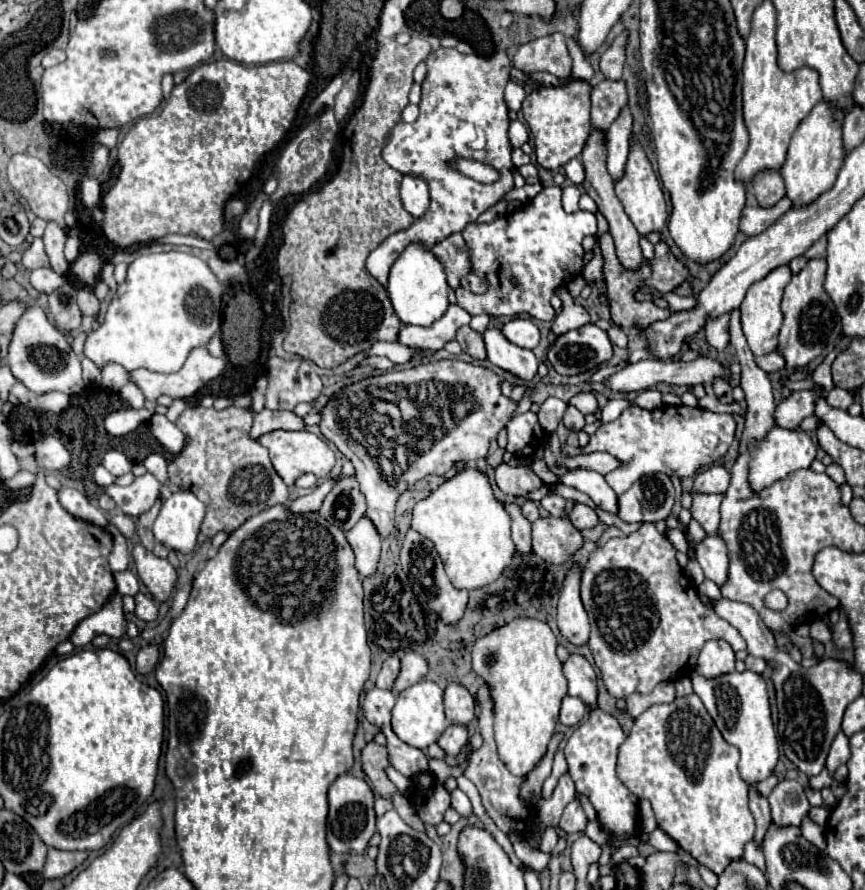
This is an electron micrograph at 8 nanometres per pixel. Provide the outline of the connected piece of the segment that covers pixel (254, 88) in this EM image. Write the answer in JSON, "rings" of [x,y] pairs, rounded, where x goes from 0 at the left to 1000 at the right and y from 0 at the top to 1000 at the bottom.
{"rings":[[[252,67],[224,76],[210,94],[201,97],[183,133],[162,133],[139,160],[139,196],[118,222],[120,265],[141,279],[194,263],[227,263],[236,270],[250,267],[259,258],[257,238],[261,225],[291,198],[296,180],[328,155],[356,101],[356,92],[358,83],[340,70],[280,74],[271,67]]]}

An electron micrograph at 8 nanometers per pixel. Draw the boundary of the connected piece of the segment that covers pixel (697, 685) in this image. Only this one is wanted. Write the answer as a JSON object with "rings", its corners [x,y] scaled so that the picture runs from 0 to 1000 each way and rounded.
{"rings":[[[867,753],[862,755],[846,755],[830,760],[825,764],[818,764],[809,757],[800,757],[800,769],[802,778],[809,782],[814,789],[818,802],[828,811],[835,829],[851,838],[855,845],[855,856],[853,865],[855,872],[862,881],[876,881],[886,876],[901,854],[899,826],[895,813],[892,813],[892,802],[890,802],[890,791],[888,791],[888,778],[886,769],[879,757],[872,757]]]}

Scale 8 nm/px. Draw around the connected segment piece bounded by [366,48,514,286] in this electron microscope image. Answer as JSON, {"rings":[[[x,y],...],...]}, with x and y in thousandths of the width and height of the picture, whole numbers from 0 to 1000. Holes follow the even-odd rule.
{"rings":[[[506,54],[504,58],[499,58],[492,65],[492,74],[495,74],[495,83],[488,92],[488,112],[483,117],[486,130],[476,139],[460,137],[451,146],[451,151],[446,153],[446,164],[442,169],[442,178],[455,191],[460,191],[465,196],[474,196],[474,198],[486,198],[492,202],[495,213],[497,213],[497,234],[472,258],[449,265],[435,281],[428,283],[428,288],[423,292],[423,301],[442,321],[446,321],[446,317],[449,317],[451,299],[458,294],[458,290],[465,285],[465,281],[474,272],[488,272],[488,276],[492,276],[492,281],[499,279],[502,274],[511,272],[511,267],[518,267],[520,263],[536,258],[539,252],[548,249],[557,238],[569,234],[573,227],[580,225],[580,220],[585,216],[590,216],[594,211],[594,204],[592,204],[594,184],[590,178],[592,164],[587,157],[590,133],[587,133],[587,119],[583,115],[583,97],[590,90],[592,72],[590,72],[590,65],[585,63],[585,58],[573,58],[566,65],[557,65],[550,61],[543,61],[543,63],[532,61],[527,54]],[[555,175],[560,175],[560,184],[566,184],[569,189],[576,191],[578,200],[573,204],[555,207],[555,204],[532,196],[527,189],[523,189],[525,178],[555,178]]]}

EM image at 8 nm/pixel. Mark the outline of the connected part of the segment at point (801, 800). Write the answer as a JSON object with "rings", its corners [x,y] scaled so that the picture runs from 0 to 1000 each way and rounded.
{"rings":[[[904,876],[897,881],[888,901],[897,928],[925,928],[927,917],[936,910],[929,885],[920,876]]]}

